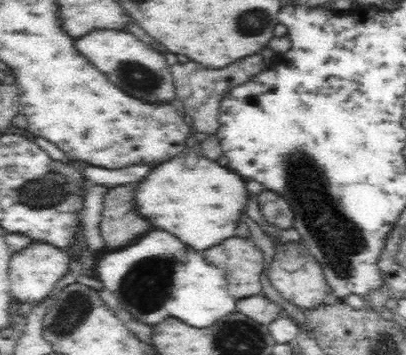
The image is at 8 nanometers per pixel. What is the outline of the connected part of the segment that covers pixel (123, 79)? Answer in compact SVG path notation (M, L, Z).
M95 28L86 31L73 41L77 53L95 69L107 76L107 79L121 87L125 93L136 96L137 99L148 100L152 103L171 101L176 98L170 67L165 63L163 55L151 49L147 43L139 40L134 34L121 29Z

